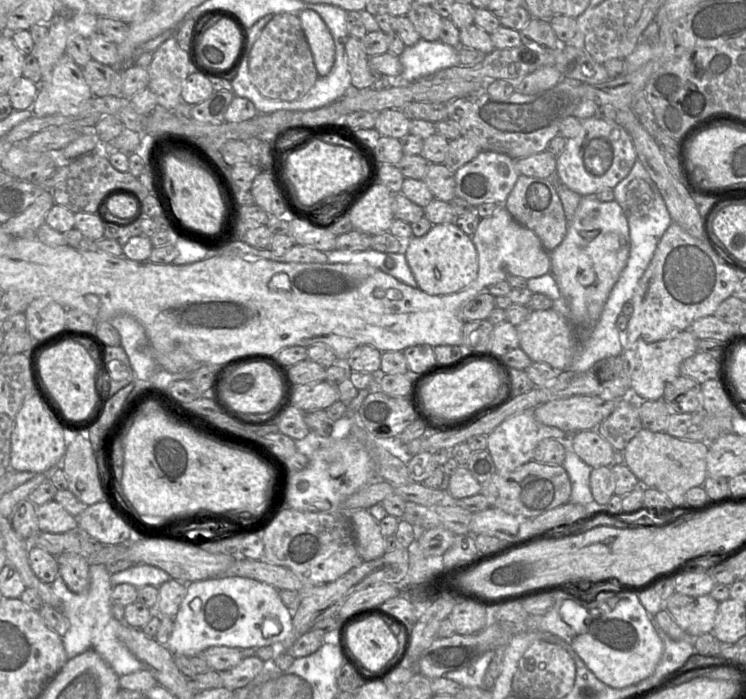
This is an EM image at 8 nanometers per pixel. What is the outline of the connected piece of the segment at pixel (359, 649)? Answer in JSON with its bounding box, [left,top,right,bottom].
[347,613,401,671]

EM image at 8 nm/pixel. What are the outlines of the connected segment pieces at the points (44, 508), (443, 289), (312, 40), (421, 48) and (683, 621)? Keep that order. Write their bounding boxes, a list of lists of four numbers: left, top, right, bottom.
[[36,500,78,533],[403,221,478,295],[298,9,335,77],[394,39,458,83],[665,592,719,637]]

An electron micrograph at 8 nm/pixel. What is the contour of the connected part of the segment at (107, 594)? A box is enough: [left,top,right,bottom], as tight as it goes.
[51,564,170,677]

